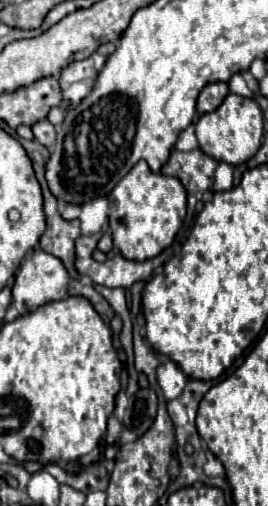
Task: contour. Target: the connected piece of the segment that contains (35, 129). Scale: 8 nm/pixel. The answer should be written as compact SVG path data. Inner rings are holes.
M48 119L34 123L34 125L32 125L32 133L34 133L36 141L42 143L42 145L46 145L46 147L50 147L50 145L54 143L54 137L56 137L54 127L52 127L52 123L50 123Z

